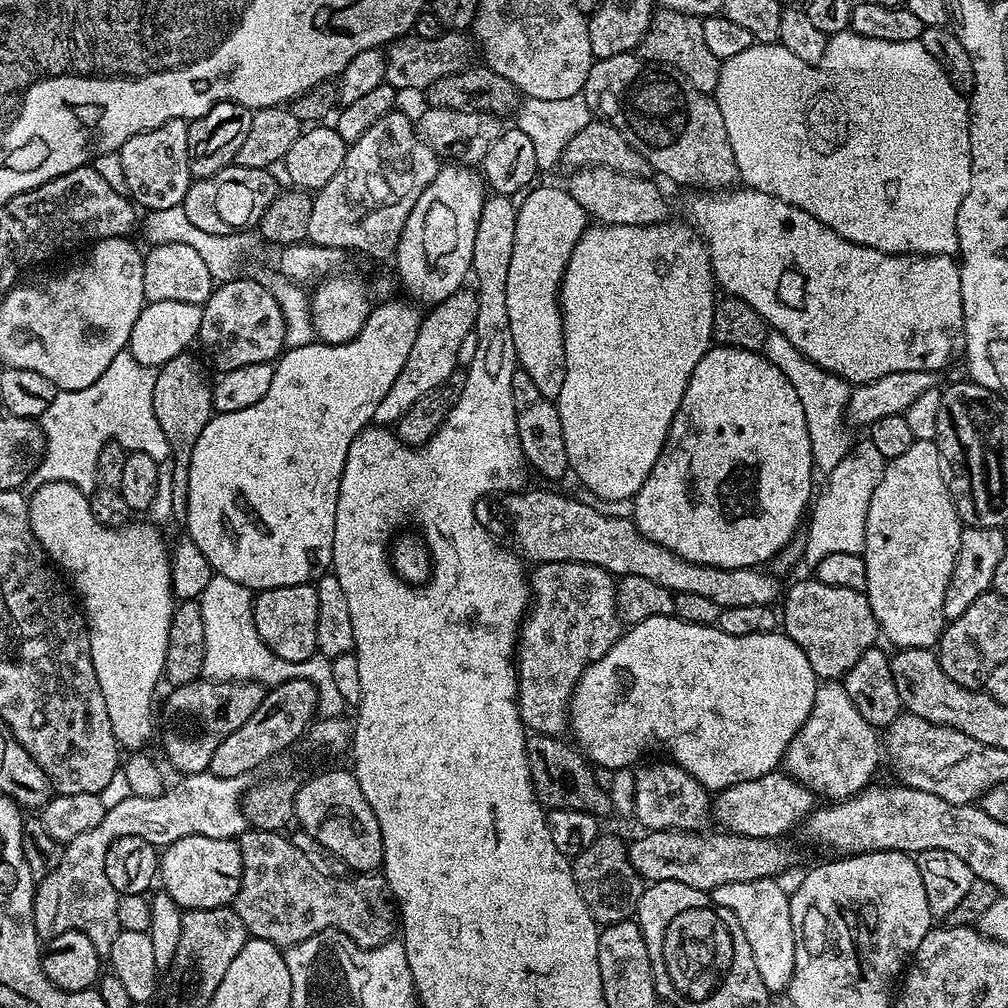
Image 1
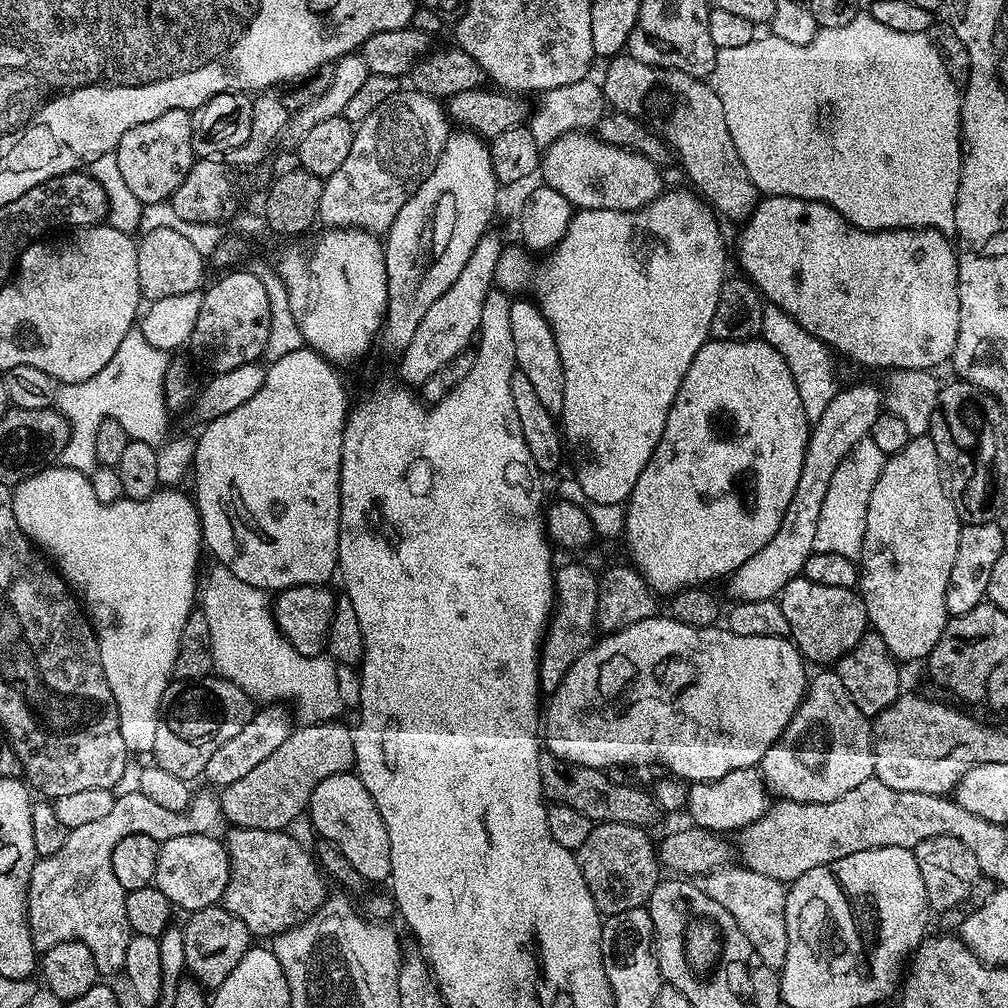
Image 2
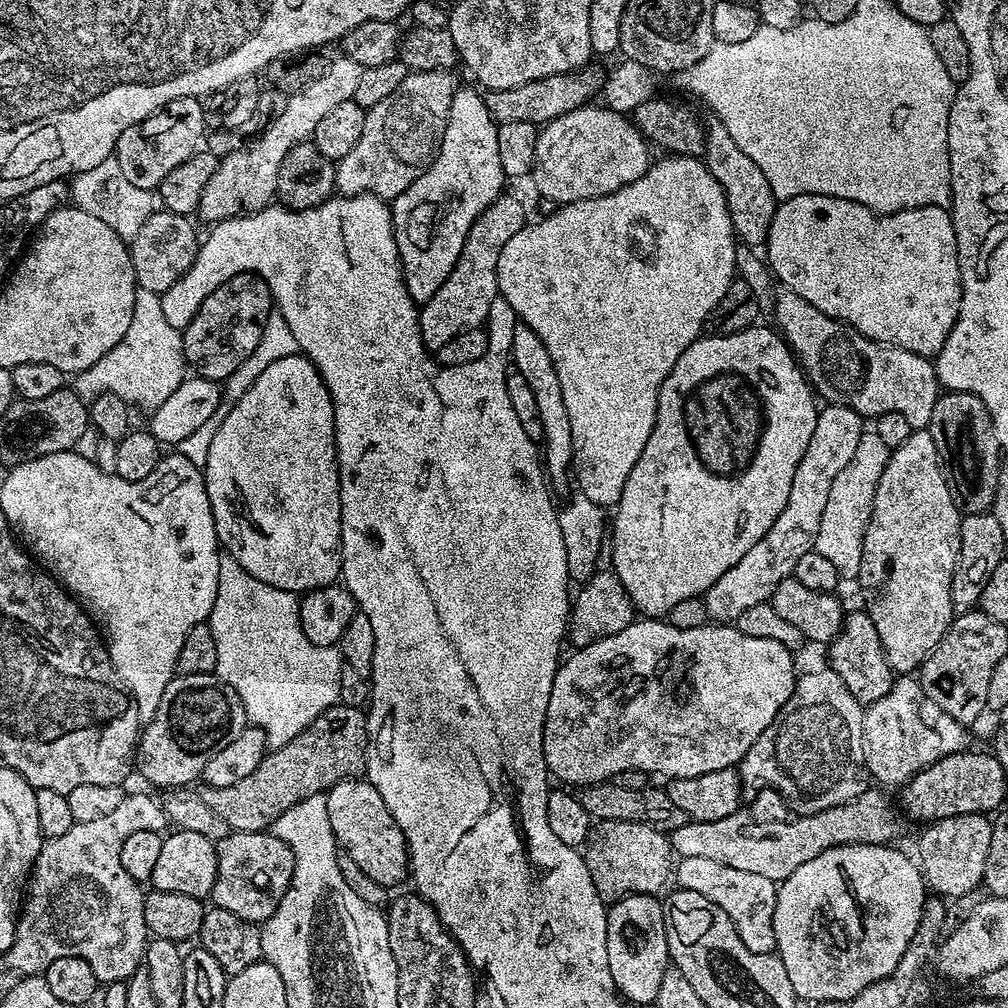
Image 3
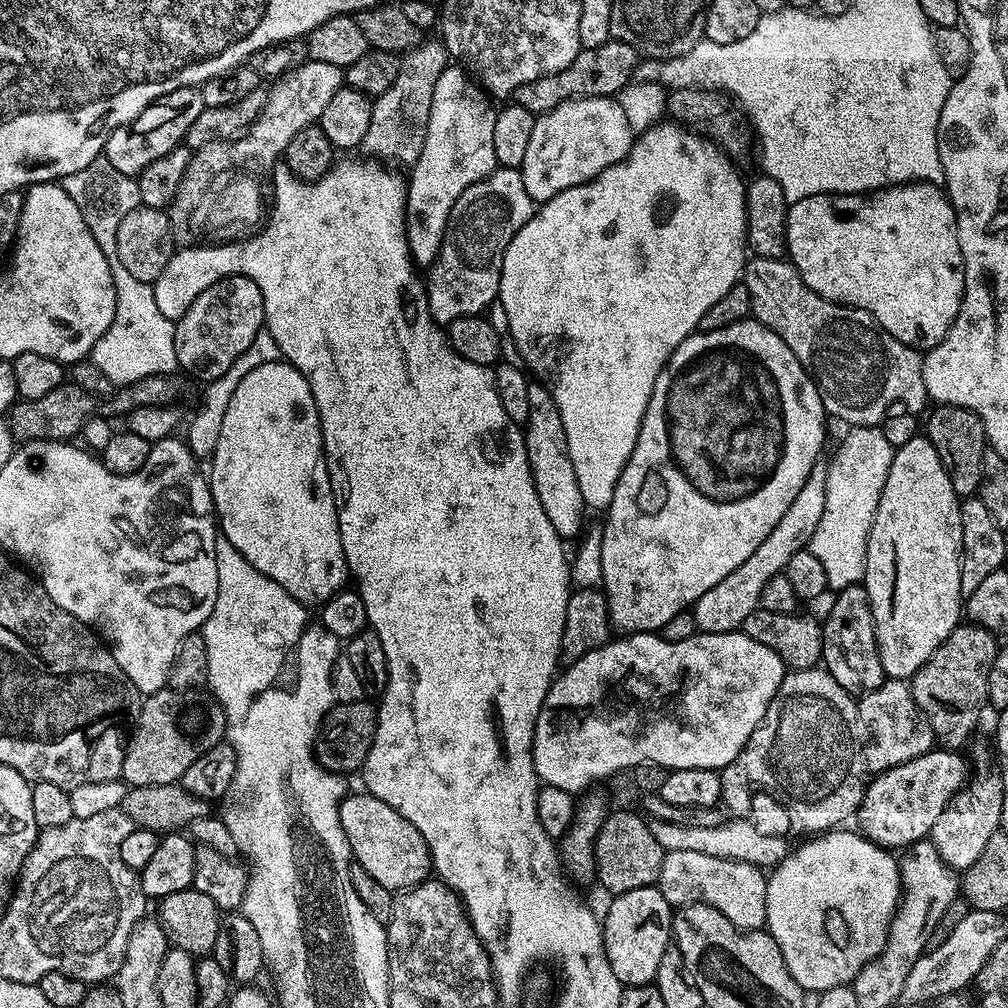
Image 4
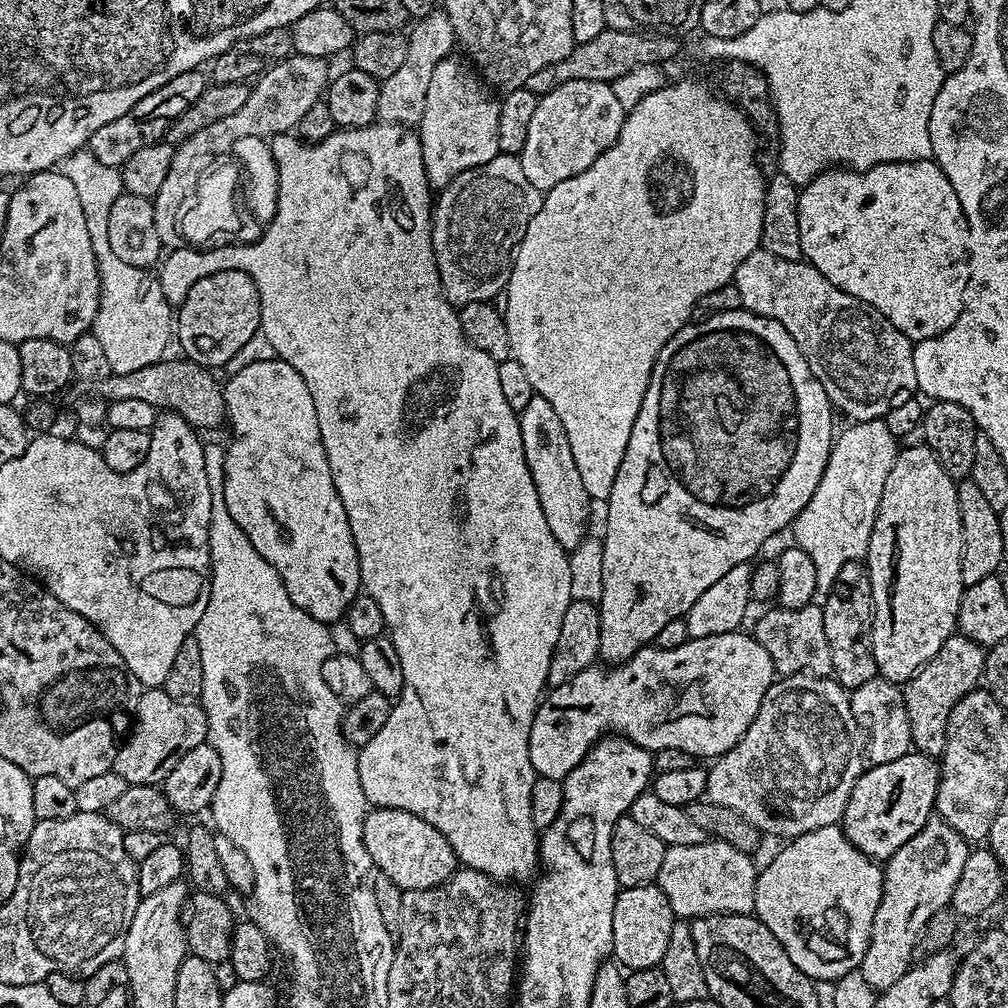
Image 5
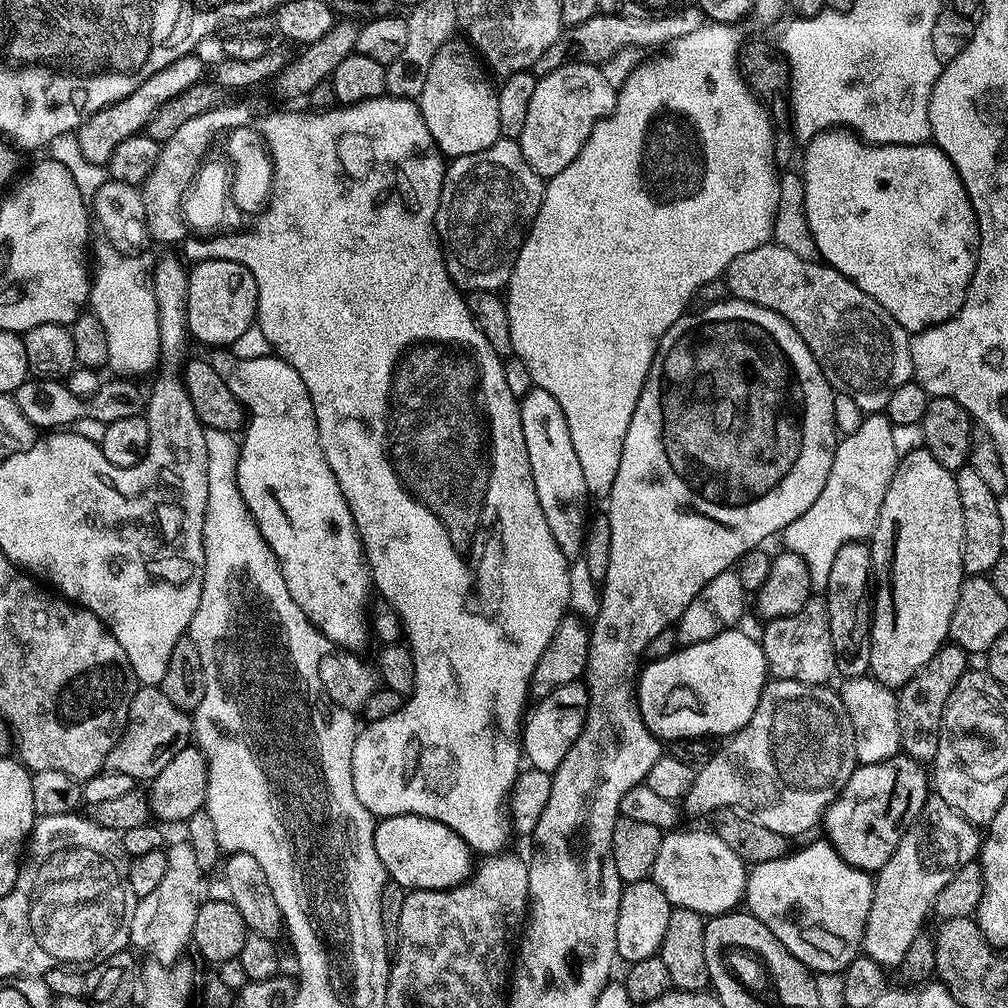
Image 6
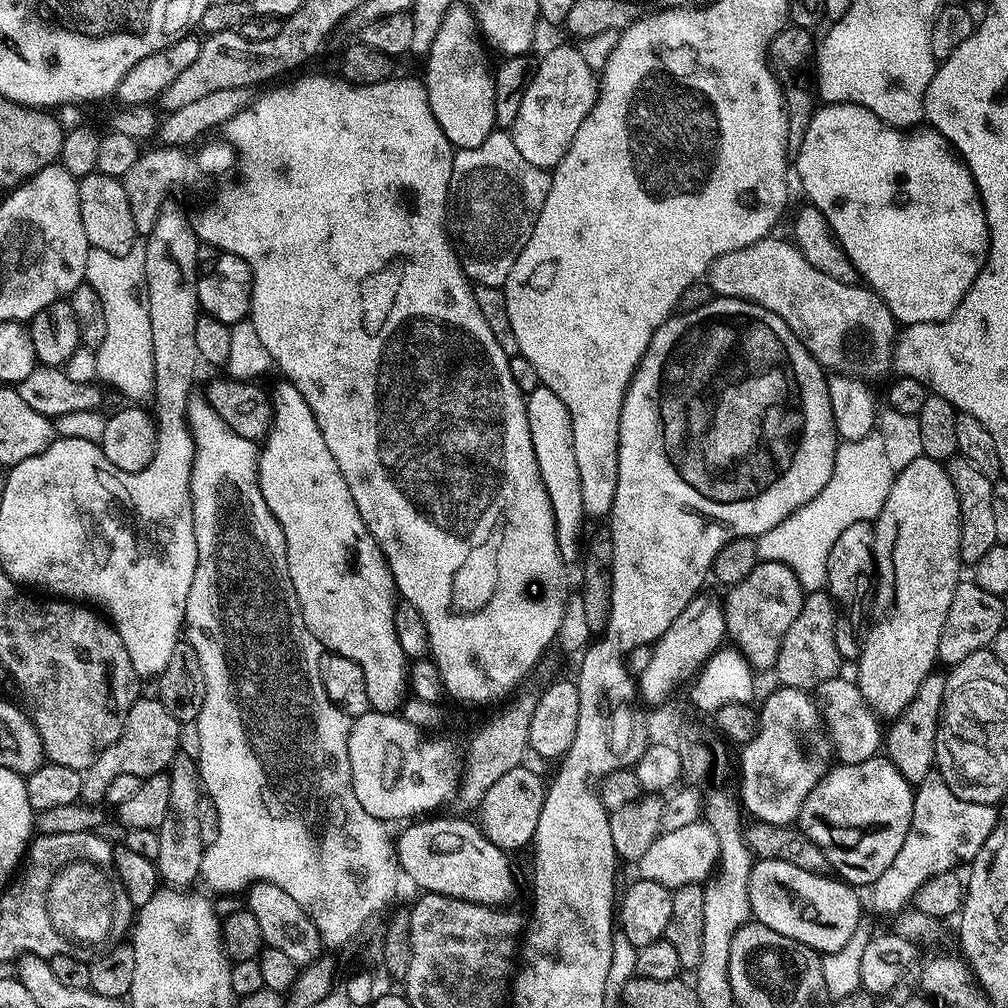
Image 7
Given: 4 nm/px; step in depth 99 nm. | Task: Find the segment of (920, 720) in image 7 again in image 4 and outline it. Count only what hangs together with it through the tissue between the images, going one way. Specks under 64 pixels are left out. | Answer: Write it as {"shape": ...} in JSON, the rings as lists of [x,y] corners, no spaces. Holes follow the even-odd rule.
{"shape":[[[961,622],[930,654],[927,662],[910,678],[914,702],[926,714],[935,743],[944,750],[960,750],[972,736],[980,711],[988,704],[990,666],[998,651],[997,637],[982,626]]]}

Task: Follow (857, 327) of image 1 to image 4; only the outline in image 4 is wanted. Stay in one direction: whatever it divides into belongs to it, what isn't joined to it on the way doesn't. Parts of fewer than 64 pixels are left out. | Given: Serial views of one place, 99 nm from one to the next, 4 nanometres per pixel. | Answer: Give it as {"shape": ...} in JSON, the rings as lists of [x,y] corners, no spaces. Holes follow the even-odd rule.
{"shape":[[[894,184],[891,188],[882,188],[878,192],[865,192],[854,196],[842,196],[835,192],[814,194],[810,198],[802,198],[798,202],[788,205],[786,230],[784,231],[784,246],[787,259],[796,267],[797,274],[822,298],[835,304],[848,304],[851,308],[861,308],[871,314],[881,330],[890,333],[898,342],[917,350],[933,348],[940,344],[942,338],[950,330],[954,318],[958,318],[958,310],[962,306],[964,297],[964,259],[962,250],[958,246],[958,226],[956,212],[948,201],[947,191],[938,184]]]}

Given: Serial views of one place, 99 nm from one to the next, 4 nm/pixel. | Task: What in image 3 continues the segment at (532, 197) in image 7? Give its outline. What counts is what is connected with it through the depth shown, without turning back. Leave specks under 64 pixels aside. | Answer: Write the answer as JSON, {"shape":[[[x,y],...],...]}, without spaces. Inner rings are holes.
{"shape":[[[508,195],[497,196],[490,206],[486,206],[486,210],[480,212],[480,217],[466,234],[458,262],[454,270],[450,270],[450,278],[446,278],[446,282],[442,282],[442,286],[438,286],[438,290],[419,309],[420,337],[425,348],[441,348],[454,338],[454,334],[481,327],[492,303],[497,303],[498,257],[502,255],[502,246],[506,246],[506,242],[510,242],[510,238],[514,238],[514,234],[518,234],[526,223],[523,206]]]}

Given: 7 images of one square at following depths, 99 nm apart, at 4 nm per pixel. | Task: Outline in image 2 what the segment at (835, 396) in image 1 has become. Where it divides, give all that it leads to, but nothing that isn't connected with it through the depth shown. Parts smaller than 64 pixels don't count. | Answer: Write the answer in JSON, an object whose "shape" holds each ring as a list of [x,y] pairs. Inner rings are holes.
{"shape":[[[767,303],[763,310],[761,339],[778,351],[794,375],[795,386],[798,389],[798,396],[802,401],[803,412],[806,414],[809,423],[816,423],[822,416],[826,406],[830,404],[838,391],[838,383],[834,376],[834,366],[830,360],[827,345],[814,338],[802,326],[790,318],[780,307]]]}

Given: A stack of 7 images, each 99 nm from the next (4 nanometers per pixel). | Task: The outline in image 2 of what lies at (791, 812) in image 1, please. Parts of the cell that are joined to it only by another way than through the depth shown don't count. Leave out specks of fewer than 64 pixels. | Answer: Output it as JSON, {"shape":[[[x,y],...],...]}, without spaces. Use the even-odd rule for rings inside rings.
{"shape":[[[756,768],[730,770],[730,774],[717,780],[693,783],[688,788],[686,813],[695,827],[717,834],[734,834],[766,815],[770,807],[768,798],[770,792]]]}

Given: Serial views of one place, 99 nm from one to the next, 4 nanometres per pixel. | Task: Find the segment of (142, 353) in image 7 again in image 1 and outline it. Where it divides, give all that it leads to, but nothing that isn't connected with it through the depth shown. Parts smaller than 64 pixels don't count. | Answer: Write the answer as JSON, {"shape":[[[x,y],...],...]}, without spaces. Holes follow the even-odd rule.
{"shape":[[[122,350],[114,354],[114,362],[110,362],[110,366],[102,370],[98,382],[90,382],[90,386],[82,390],[57,391],[54,402],[50,402],[50,406],[38,420],[44,430],[48,448],[44,451],[42,462],[36,467],[35,479],[40,482],[66,482],[73,484],[79,492],[92,494],[92,491],[97,491],[98,488],[98,456],[102,446],[109,442],[122,445],[128,452],[145,452],[155,460],[169,459],[172,455],[171,444],[163,434],[154,414],[155,378],[156,372],[153,369],[138,362],[138,358],[134,358],[131,351]]]}

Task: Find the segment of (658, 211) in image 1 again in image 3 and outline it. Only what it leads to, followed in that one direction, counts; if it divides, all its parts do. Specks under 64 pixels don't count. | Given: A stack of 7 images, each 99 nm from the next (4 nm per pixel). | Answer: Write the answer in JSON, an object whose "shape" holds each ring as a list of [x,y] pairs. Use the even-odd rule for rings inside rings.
{"shape":[[[592,106],[570,110],[539,129],[530,181],[532,180],[533,186],[546,199],[553,200],[553,205],[559,206],[586,198],[609,196],[614,190],[642,178],[642,174],[646,174],[648,169],[650,163],[649,141],[645,140],[631,119],[625,113],[615,112],[614,109],[607,106],[590,107]]]}

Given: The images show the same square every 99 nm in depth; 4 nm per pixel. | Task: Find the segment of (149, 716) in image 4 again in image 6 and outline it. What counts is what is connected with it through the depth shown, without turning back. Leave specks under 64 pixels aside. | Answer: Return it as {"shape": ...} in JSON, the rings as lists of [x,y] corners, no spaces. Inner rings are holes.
{"shape":[[[159,686],[137,687],[134,698],[130,702],[128,724],[124,728],[124,735],[110,750],[104,763],[105,769],[118,774],[130,774],[137,782],[150,782],[159,774],[166,762],[178,754],[178,750],[189,747],[193,739],[192,718],[184,712],[166,694],[162,694]]]}

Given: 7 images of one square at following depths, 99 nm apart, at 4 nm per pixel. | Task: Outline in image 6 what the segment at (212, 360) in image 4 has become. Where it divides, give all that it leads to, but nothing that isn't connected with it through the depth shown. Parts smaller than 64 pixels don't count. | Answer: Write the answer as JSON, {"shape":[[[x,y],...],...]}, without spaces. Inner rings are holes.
{"shape":[[[197,260],[188,268],[188,293],[186,294],[186,314],[188,315],[188,330],[193,341],[201,340],[204,344],[212,344],[211,346],[231,346],[238,338],[242,338],[242,334],[246,334],[246,330],[250,330],[257,323],[256,307],[258,306],[258,282],[254,282],[254,274],[250,274],[250,270],[246,270],[246,266],[242,266],[233,260]]]}

